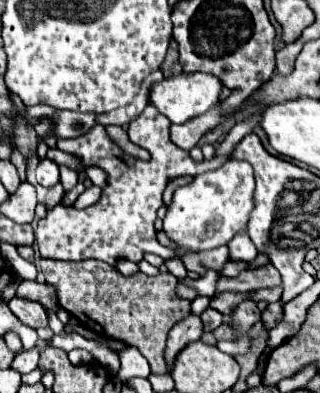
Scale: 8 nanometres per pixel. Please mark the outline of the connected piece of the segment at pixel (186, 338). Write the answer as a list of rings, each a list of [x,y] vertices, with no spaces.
[[[190,314],[188,318],[184,318],[182,322],[178,322],[172,328],[172,332],[168,334],[166,350],[164,350],[164,360],[166,360],[170,372],[172,372],[172,362],[176,360],[176,354],[180,354],[180,350],[184,350],[184,346],[200,340],[200,336],[202,336],[202,320],[194,314]]]

